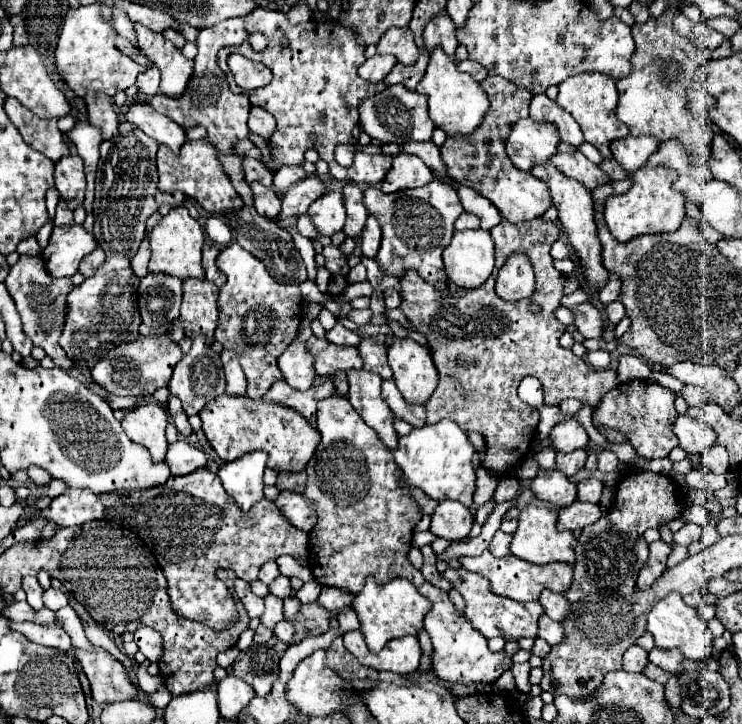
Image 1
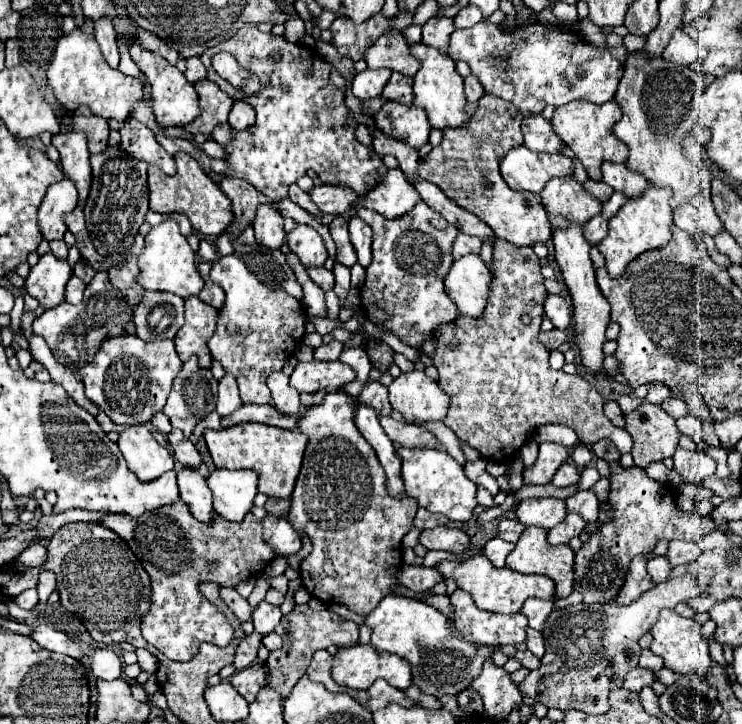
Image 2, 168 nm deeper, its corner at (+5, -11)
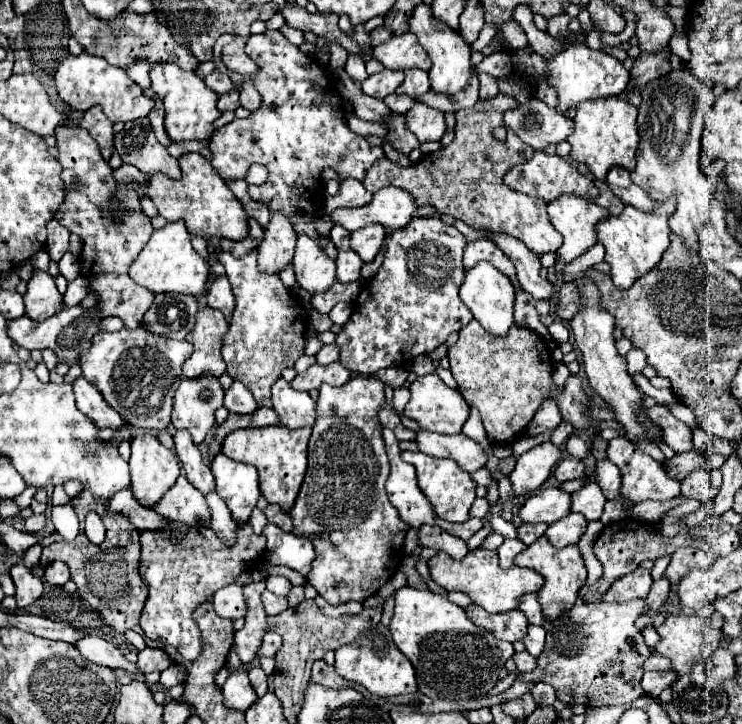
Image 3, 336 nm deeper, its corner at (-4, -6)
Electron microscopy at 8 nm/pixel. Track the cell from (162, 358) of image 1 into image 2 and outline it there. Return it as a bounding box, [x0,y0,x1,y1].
[80,336,182,424]

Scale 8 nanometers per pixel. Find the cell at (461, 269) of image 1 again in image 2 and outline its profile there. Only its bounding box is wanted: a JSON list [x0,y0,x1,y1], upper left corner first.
[444,254,492,318]

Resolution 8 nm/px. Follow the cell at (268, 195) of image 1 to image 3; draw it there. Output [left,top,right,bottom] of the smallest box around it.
[257,211,297,273]

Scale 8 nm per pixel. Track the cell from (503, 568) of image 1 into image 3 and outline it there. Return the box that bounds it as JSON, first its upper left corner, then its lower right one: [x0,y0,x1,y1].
[429,549,545,613]

